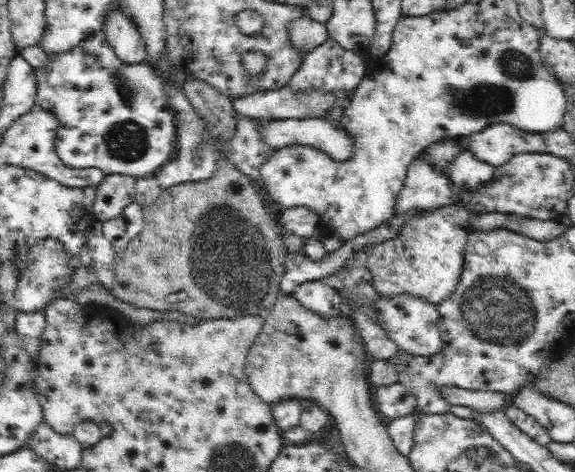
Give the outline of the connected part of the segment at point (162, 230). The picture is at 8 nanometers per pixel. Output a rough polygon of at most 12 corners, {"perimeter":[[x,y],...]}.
{"perimeter":[[228,158],[161,191],[112,294],[202,320],[272,309],[288,253]]}

